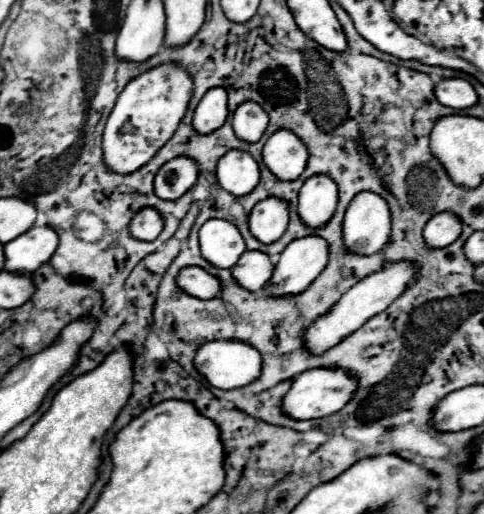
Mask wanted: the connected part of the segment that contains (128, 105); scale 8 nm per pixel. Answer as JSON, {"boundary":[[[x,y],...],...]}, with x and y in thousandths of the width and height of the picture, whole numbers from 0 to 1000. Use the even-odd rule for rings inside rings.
{"boundary":[[[341,121],[279,148],[246,183],[213,257],[213,300],[229,331],[267,339],[304,319],[362,261],[399,187],[399,148],[374,125]]]}

